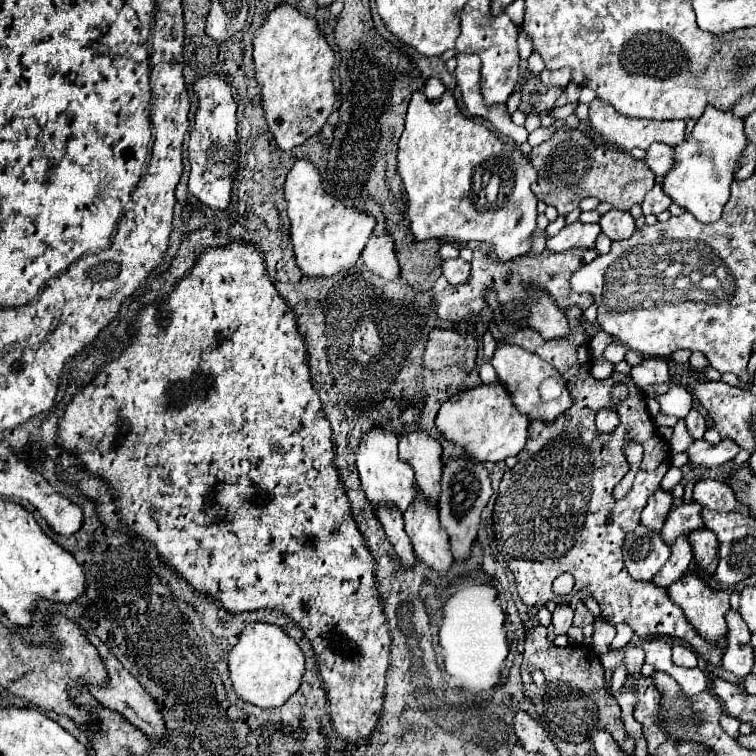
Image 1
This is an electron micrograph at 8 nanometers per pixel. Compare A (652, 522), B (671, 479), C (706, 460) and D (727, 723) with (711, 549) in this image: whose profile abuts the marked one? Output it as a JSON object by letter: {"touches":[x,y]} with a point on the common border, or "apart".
{"A":"apart","B":"apart","C":"apart","D":"apart"}

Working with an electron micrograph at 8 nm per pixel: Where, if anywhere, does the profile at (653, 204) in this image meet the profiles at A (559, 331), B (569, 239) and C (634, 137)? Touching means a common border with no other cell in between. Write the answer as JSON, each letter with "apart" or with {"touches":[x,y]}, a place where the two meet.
{"A":"apart","B":"apart","C":"apart"}

